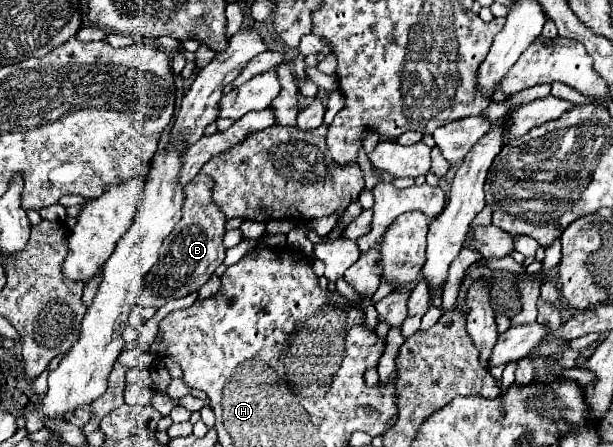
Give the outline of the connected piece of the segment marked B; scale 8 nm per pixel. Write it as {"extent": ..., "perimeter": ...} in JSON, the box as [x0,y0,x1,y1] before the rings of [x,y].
{"extent":[140,173,226,307],"perimeter":[[[198,173],[186,187],[184,187],[184,207],[182,207],[182,219],[176,223],[178,227],[168,235],[166,243],[162,245],[162,255],[158,263],[150,269],[150,273],[144,279],[140,305],[142,307],[162,307],[172,299],[186,297],[190,293],[196,293],[216,271],[216,267],[224,261],[224,245],[222,237],[226,233],[224,225],[226,219],[222,211],[214,205],[210,195],[212,179],[204,173]]]}

